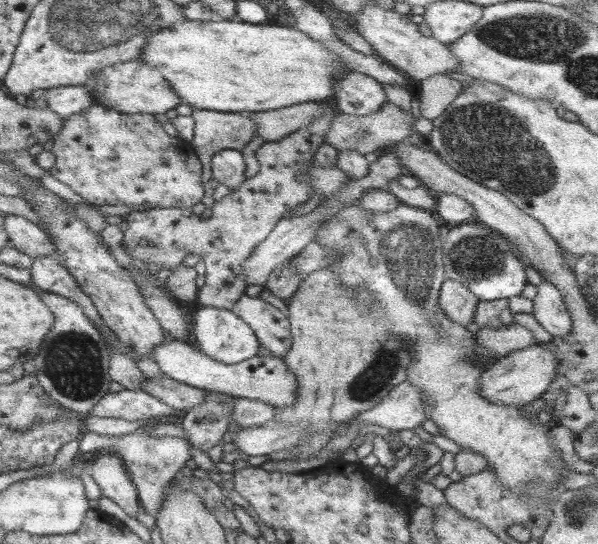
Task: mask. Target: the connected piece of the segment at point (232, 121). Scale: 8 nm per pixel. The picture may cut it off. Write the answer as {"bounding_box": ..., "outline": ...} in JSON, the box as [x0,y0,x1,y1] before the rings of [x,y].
{"bounding_box":[190,109,258,182],"outline":[[[194,109],[191,115],[195,121],[194,138],[190,141],[195,156],[202,165],[201,182],[213,181],[212,158],[213,155],[225,149],[242,150],[257,135],[258,127],[249,114],[240,112],[222,112]]]}

